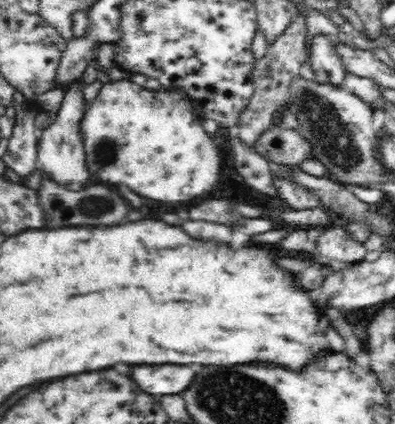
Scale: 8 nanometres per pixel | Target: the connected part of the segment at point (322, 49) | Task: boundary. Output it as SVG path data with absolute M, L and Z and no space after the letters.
M320 34L313 39L312 53L309 60L314 82L322 86L342 87L347 71L338 58L326 36Z

